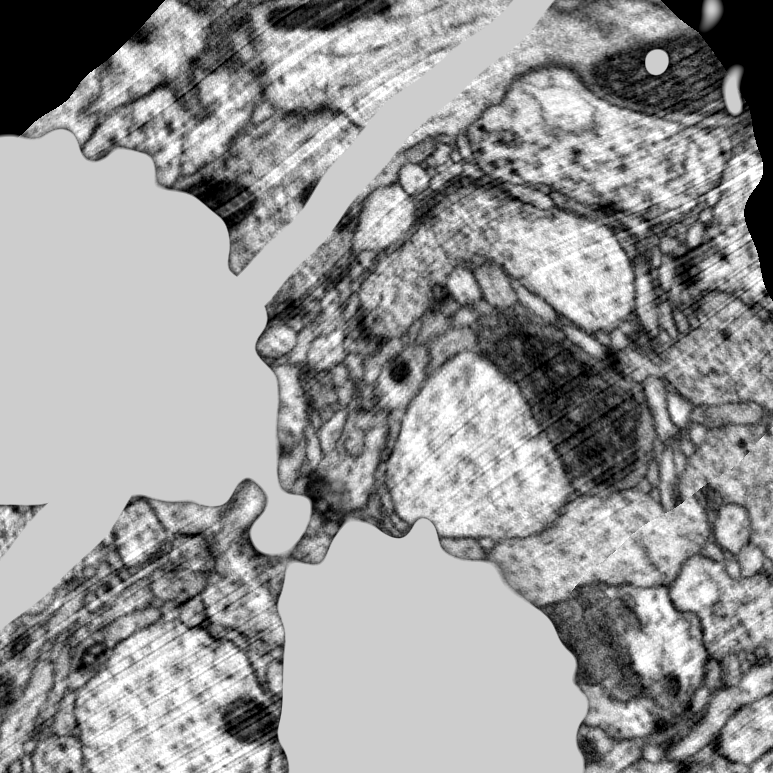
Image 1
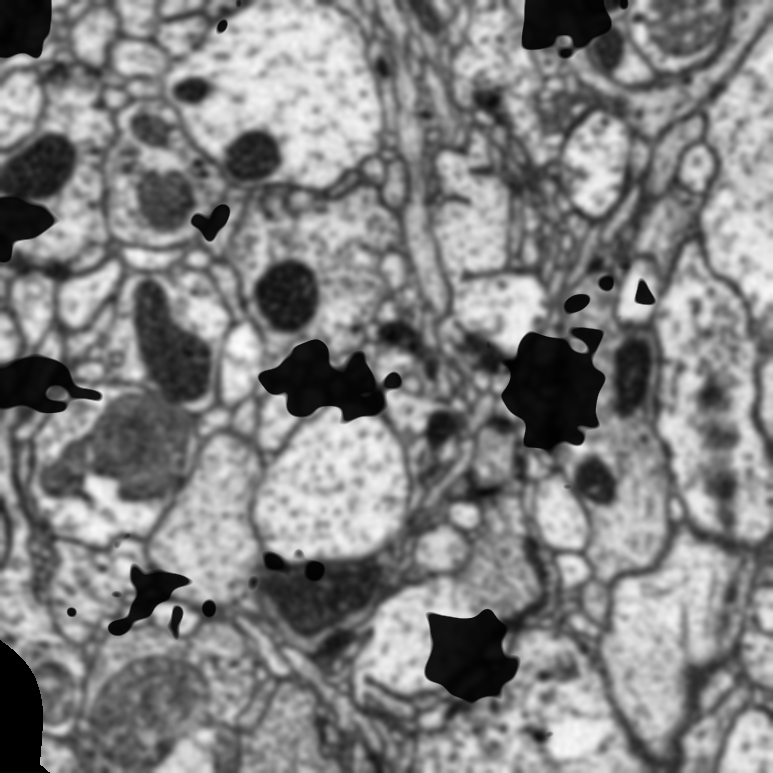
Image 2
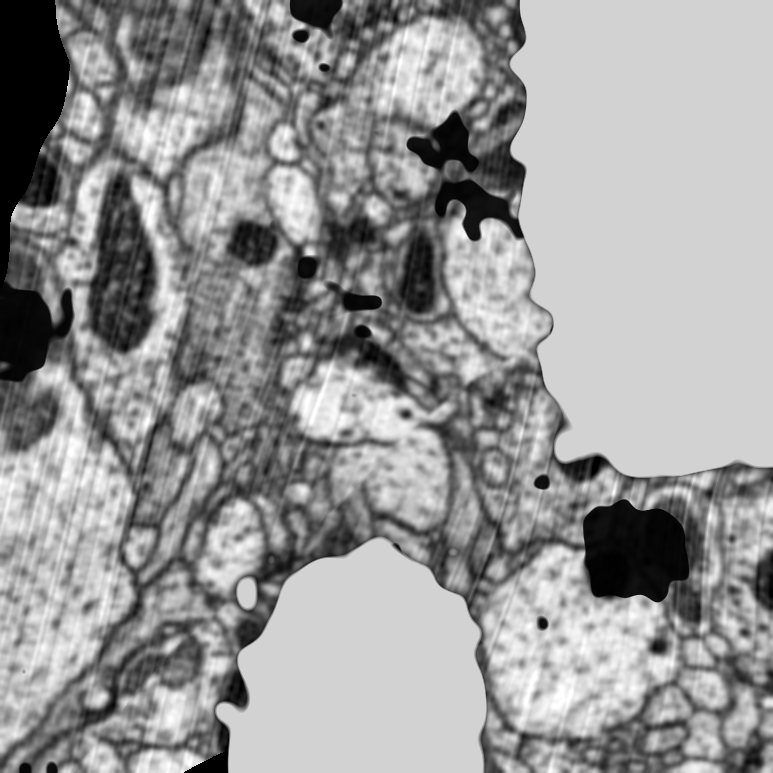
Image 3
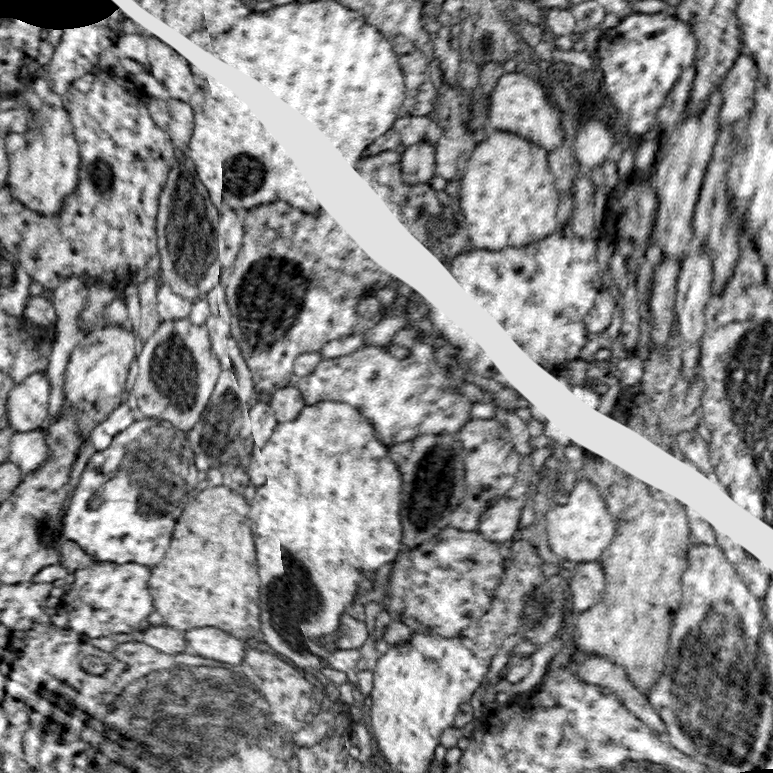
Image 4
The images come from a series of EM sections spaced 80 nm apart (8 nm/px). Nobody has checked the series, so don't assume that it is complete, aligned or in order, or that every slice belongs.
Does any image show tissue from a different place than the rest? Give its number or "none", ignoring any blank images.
none

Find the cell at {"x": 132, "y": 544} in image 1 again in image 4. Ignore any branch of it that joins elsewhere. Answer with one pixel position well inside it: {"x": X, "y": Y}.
{"x": 516, "y": 102}

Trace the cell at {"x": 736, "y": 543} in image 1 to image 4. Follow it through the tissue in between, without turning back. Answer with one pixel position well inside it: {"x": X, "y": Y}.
{"x": 214, "y": 644}

